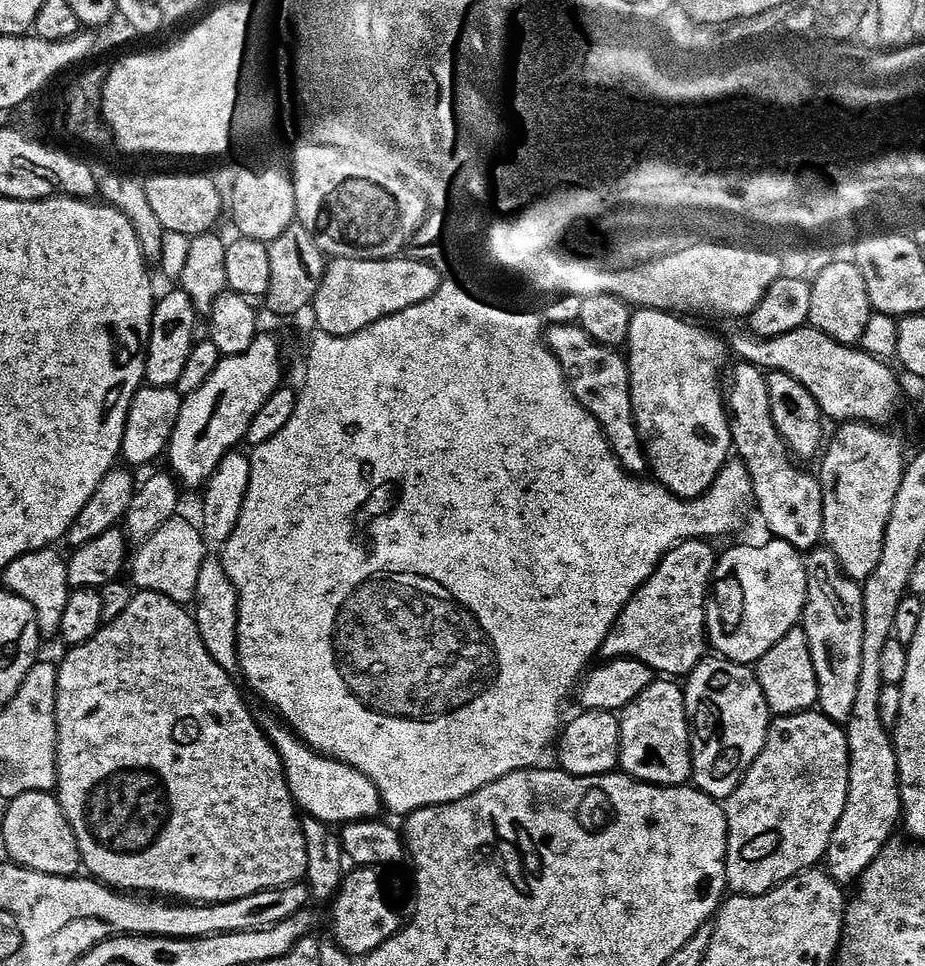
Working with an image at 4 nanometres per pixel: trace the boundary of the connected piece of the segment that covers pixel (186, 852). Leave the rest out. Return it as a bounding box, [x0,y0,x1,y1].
[54,590,308,904]

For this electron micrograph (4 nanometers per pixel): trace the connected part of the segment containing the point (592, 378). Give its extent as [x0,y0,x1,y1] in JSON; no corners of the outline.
[546,324,649,477]

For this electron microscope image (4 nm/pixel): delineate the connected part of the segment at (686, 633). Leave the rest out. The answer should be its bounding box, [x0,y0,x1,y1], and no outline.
[599,538,718,678]

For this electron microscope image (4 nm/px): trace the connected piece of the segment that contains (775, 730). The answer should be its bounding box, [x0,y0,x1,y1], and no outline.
[723,710,849,896]

